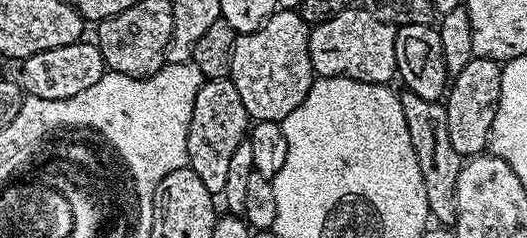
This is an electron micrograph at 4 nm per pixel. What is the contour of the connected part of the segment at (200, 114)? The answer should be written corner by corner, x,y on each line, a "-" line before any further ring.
207,79
193,99
193,115
189,119
187,136
187,164
205,183
205,191
221,195
225,191
225,175
229,172
229,158
248,136
249,118
241,95
230,79

